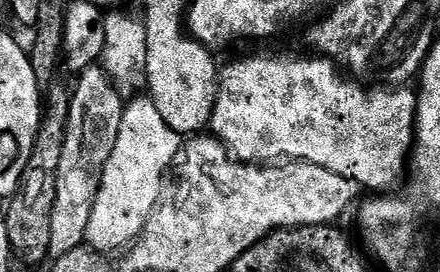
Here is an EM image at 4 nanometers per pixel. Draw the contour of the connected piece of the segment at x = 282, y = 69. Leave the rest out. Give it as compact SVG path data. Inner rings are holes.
M308 53L299 59L296 55L252 55L249 59L240 59L237 63L226 66L220 73L220 88L214 105L210 131L228 148L232 158L239 159L241 163L255 163L257 165L272 165L277 161L299 161L313 163L322 169L330 169L330 173L338 173L342 177L352 180L361 188L369 187L372 193L388 193L400 179L400 174L405 174L406 160L410 155L410 146L414 141L414 128L416 126L416 101L417 92L412 89L369 89L353 81L337 64L327 57L316 53Z

